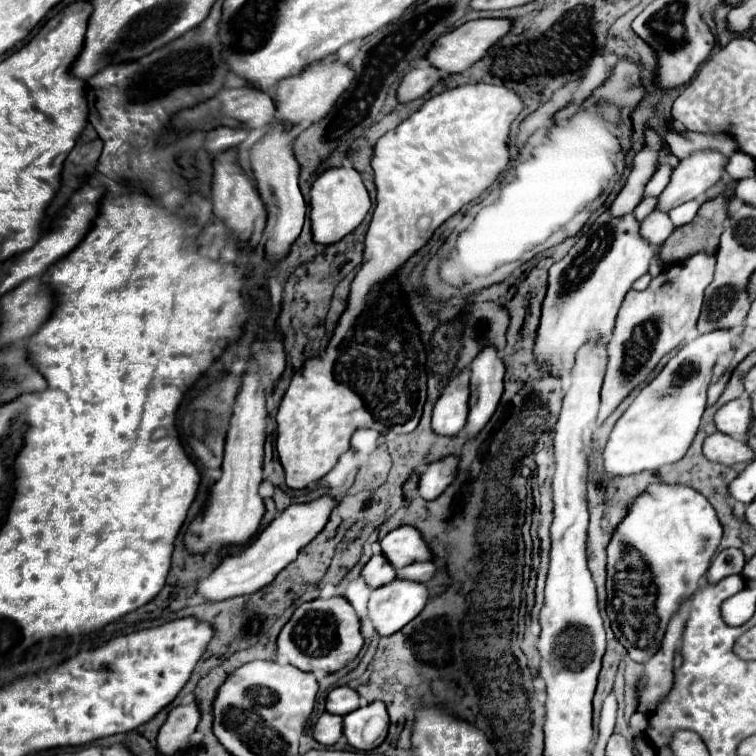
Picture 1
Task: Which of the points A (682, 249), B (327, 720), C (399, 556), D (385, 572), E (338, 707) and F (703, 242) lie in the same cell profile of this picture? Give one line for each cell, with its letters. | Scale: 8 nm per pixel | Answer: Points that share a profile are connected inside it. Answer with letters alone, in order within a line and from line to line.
A F
B
C
D
E

